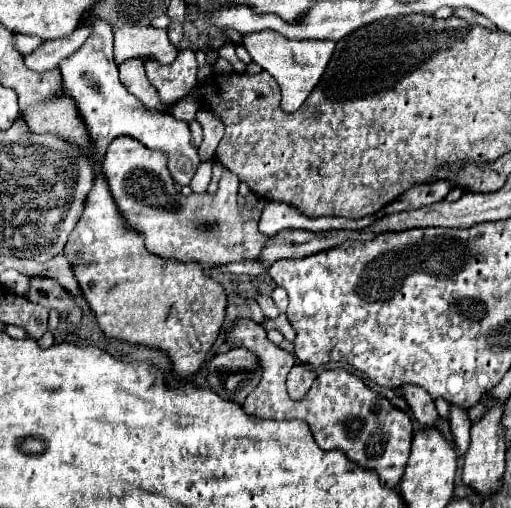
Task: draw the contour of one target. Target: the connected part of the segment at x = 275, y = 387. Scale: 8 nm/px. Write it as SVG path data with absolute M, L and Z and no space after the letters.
M236 319L226 331L226 343L234 349L242 347L244 343L254 343L252 351L258 357L262 379L242 405L248 415L276 421L306 421L322 449L344 451L348 459L356 461L364 469L374 469L386 487L396 487L400 483L412 443L412 421L406 411L394 407L386 397L372 391L360 377L348 373L346 369L324 369L316 377L312 391L302 401L292 401L286 393L286 375L290 371L288 363L292 355L272 345L266 337L266 331L252 319Z

